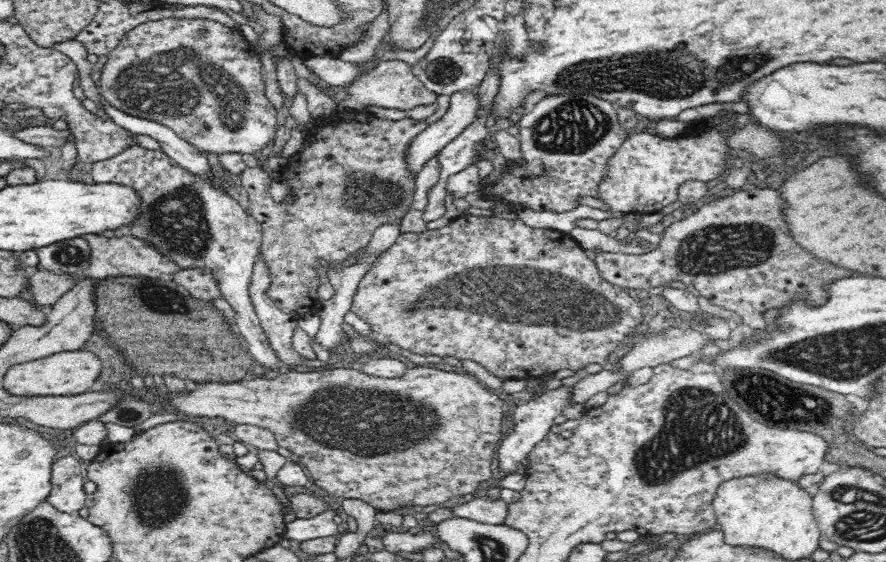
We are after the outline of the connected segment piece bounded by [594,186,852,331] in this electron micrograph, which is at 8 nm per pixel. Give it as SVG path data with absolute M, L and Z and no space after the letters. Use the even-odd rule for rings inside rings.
M744 187L718 200L707 200L702 208L672 223L661 234L658 247L641 255L608 253L595 256L600 275L615 287L644 290L678 280L692 284L712 304L737 312L746 329L764 331L764 315L770 308L789 305L792 298L806 298L814 306L824 304L826 284L852 276L828 262L818 262L790 236L782 220L784 202L776 190Z

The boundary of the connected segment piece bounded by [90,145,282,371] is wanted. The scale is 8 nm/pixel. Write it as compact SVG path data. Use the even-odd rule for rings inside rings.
M130 145L112 158L92 163L90 174L96 184L124 184L139 192L140 212L138 214L140 216L128 226L131 236L151 244L162 256L167 256L172 260L172 263L176 263L180 269L202 268L210 270L218 283L221 298L224 298L234 309L234 328L240 337L248 343L248 352L258 364L258 368L260 370L268 368L273 371L279 369L282 366L280 359L276 357L276 351L272 349L249 297L253 268L256 258L260 254L264 238L264 232L255 218L247 214L246 210L228 193L224 193L222 187L181 168L162 150L148 150L140 145Z

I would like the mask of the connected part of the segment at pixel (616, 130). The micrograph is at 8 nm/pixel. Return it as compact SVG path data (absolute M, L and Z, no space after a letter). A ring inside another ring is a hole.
M584 94L546 96L542 102L535 104L532 112L523 114L516 126L519 127L522 162L518 164L511 160L506 161L503 172L493 170L489 175L489 183L481 185L481 190L483 195L493 202L504 201L515 208L537 212L570 211L579 206L580 196L599 199L599 184L606 176L610 157L629 136L626 136L626 131L620 127L616 108L608 100Z

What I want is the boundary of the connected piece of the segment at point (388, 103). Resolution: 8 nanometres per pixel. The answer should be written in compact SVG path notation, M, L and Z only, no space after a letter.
M401 60L380 61L371 71L352 81L346 88L347 95L337 102L340 111L363 112L368 106L398 108L398 110L417 110L423 104L436 103L436 93L429 91L423 82L414 76L411 66Z

